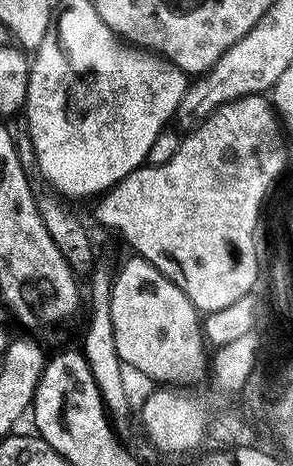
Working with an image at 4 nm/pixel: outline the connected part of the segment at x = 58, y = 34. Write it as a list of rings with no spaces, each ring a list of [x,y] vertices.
[[[54,24],[51,35],[46,37],[41,48],[36,50],[29,67],[29,86],[23,110],[23,117],[29,120],[29,141],[33,144],[34,155],[37,156],[38,171],[49,180],[53,188],[58,189],[55,191],[65,199],[68,199],[67,197],[90,197],[93,199],[98,195],[103,195],[112,185],[118,185],[131,171],[146,164],[148,157],[145,156],[152,151],[153,144],[156,143],[157,136],[161,133],[161,128],[168,121],[174,120],[179,103],[191,84],[190,78],[178,65],[173,65],[168,59],[152,51],[146,51],[144,48],[126,43],[116,33],[109,37],[110,33],[110,30],[108,33],[93,33],[93,37],[89,37],[89,33],[85,33],[85,37],[81,37],[81,29],[77,29],[77,33],[69,33],[69,29],[65,29],[65,25]]]

